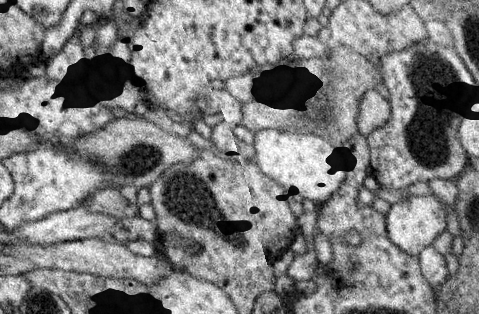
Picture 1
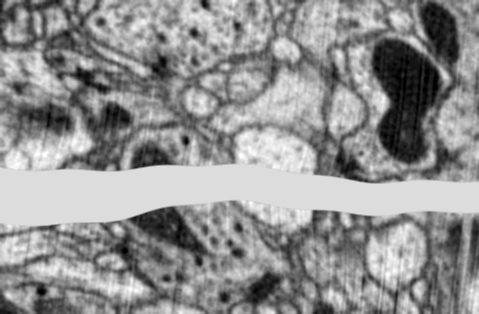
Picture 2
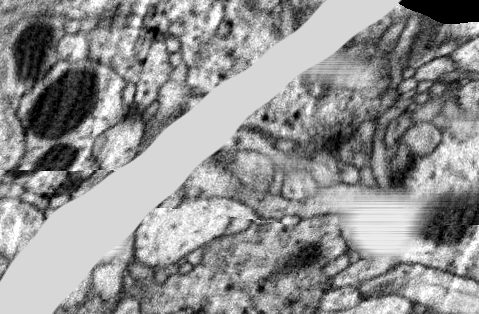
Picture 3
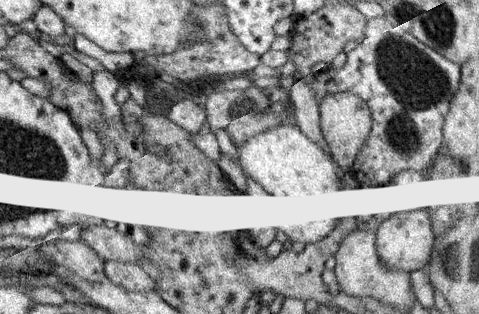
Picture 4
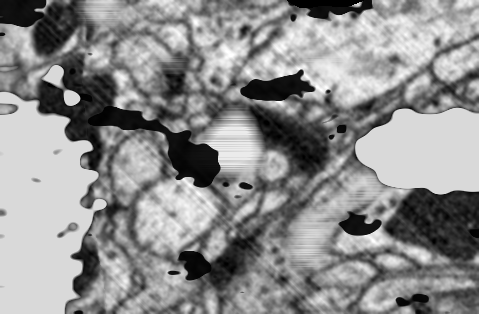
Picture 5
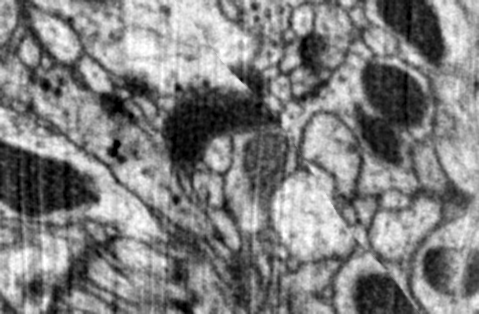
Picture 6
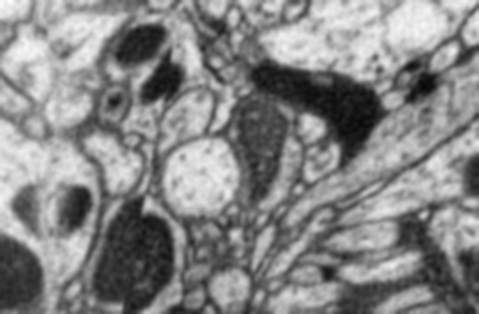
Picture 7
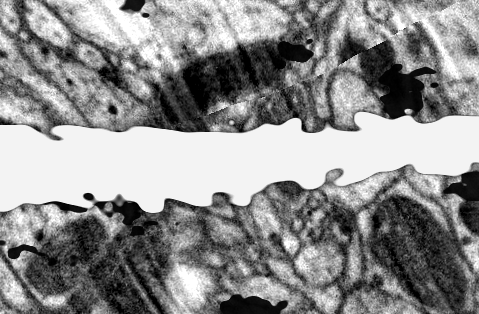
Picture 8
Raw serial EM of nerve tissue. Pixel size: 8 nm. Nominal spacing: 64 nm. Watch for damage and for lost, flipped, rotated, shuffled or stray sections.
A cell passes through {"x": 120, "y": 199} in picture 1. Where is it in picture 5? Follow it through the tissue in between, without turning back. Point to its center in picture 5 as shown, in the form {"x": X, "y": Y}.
{"x": 354, "y": 273}

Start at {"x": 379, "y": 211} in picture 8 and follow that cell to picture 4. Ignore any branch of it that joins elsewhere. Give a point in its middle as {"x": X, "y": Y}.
{"x": 357, "y": 268}

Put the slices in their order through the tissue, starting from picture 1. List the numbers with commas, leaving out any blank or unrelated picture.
1, 2, 3, 4, 5, 6, 7, 8

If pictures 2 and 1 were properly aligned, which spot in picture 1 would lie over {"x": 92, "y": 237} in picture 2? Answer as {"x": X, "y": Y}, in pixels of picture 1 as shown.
{"x": 131, "y": 219}

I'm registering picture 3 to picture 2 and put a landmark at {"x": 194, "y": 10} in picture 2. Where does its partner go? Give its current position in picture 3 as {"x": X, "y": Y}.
{"x": 298, "y": 86}

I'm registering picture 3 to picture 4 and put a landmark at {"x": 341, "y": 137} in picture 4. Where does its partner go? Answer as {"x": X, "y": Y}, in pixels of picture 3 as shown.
{"x": 118, "y": 159}

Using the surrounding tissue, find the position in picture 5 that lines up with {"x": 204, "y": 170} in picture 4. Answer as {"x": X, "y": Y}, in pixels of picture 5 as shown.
{"x": 268, "y": 225}

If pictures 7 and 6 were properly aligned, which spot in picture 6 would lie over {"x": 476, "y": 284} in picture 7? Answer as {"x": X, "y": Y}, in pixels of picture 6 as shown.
{"x": 50, "y": 288}

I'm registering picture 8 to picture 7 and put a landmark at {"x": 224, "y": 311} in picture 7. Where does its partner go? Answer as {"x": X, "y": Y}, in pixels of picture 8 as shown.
{"x": 325, "y": 294}

